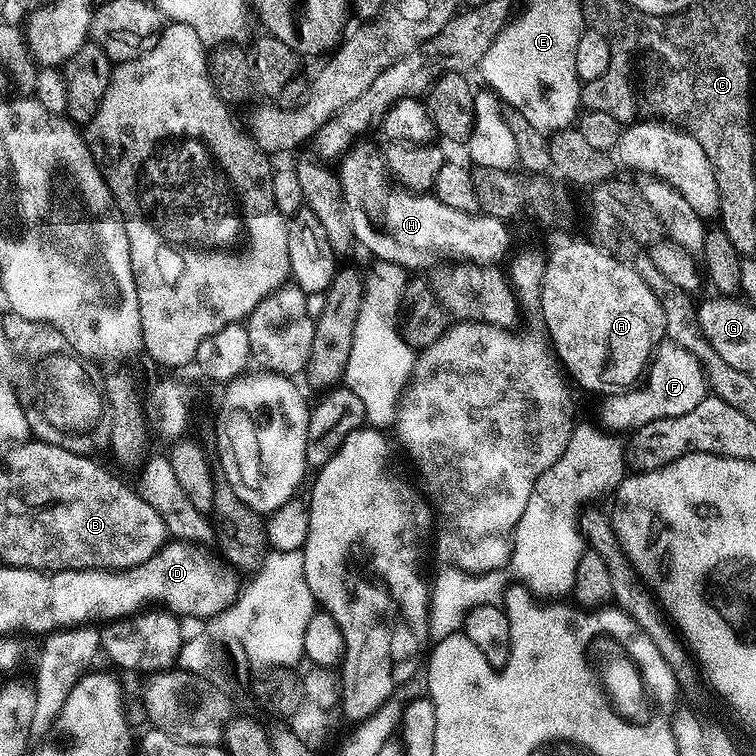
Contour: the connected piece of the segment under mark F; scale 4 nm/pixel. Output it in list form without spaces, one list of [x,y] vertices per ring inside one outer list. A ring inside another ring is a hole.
[[[665,338],[656,346],[643,383],[631,390],[613,391],[601,399],[604,401],[600,404],[599,423],[612,434],[628,434],[658,418],[674,418],[694,410],[694,406],[698,406],[698,402],[702,402],[709,392],[700,360],[673,340]]]

